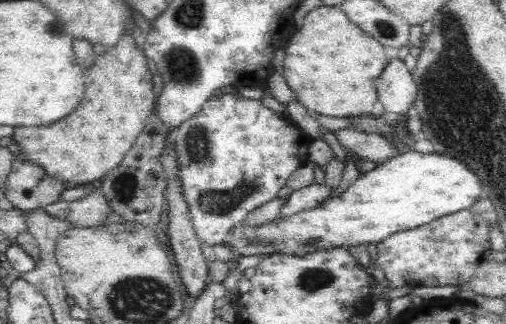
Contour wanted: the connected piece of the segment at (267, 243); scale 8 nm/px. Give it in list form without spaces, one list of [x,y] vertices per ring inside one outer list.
[[[409,151],[397,155],[387,162],[378,164],[375,169],[360,174],[339,197],[331,195],[327,200],[320,201],[313,207],[289,214],[277,216],[262,224],[247,224],[239,222],[229,231],[227,245],[245,257],[263,257],[271,255],[288,255],[289,257],[305,257],[315,251],[331,251],[331,249],[351,249],[351,247],[381,243],[383,239],[395,233],[415,229],[420,225],[433,221],[435,218],[458,212],[460,209],[470,209],[473,202],[483,196],[478,179],[465,169],[459,161],[431,153],[424,155],[419,151]]]

